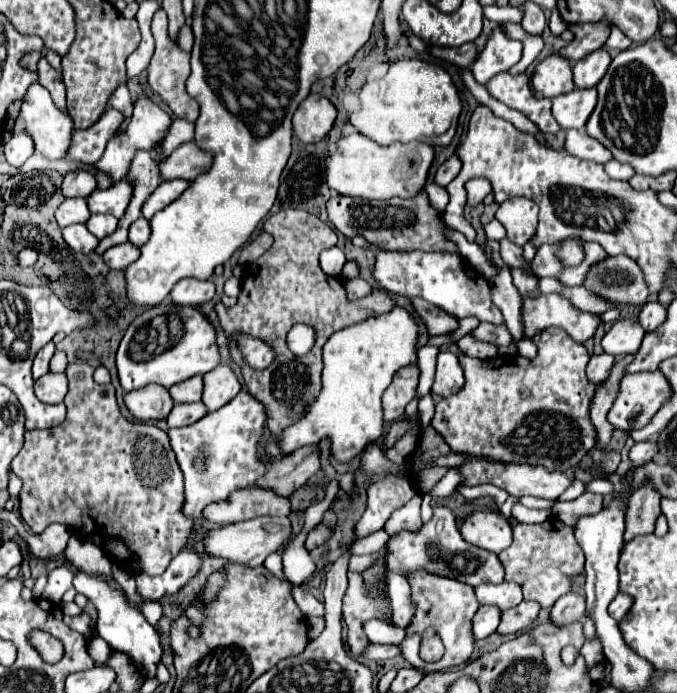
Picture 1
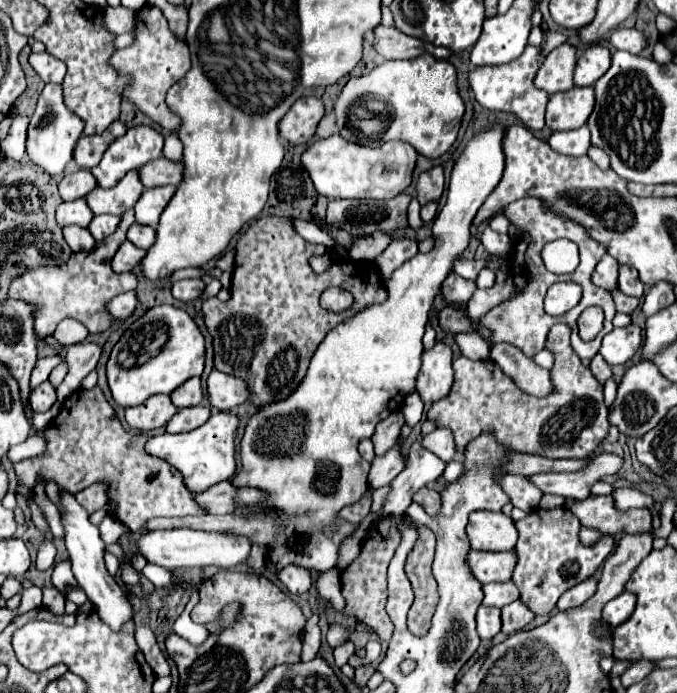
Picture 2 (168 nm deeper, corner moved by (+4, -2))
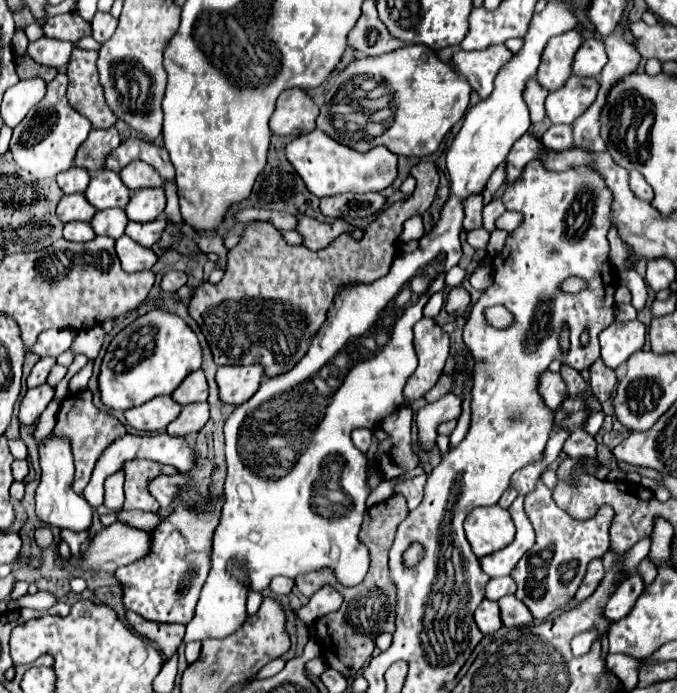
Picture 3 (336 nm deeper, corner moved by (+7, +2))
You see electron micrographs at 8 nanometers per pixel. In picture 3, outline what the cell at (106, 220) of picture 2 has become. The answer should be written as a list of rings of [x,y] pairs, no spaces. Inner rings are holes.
[[[102,209],[102,211],[96,211],[96,215],[90,223],[92,223],[96,235],[106,235],[106,237],[118,239],[124,235],[128,217],[126,217],[124,209]]]

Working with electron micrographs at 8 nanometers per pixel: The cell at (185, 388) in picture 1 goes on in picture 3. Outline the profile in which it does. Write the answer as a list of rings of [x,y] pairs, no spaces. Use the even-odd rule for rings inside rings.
[[[198,369],[196,373],[190,373],[180,387],[172,393],[172,399],[180,405],[190,405],[190,403],[198,403],[198,401],[206,401],[208,399],[208,385],[206,385],[206,377],[204,371]]]

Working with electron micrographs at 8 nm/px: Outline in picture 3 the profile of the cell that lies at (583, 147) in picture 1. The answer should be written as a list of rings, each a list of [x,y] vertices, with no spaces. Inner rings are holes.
[[[552,125],[544,135],[542,143],[554,151],[570,149],[572,143],[572,125]]]

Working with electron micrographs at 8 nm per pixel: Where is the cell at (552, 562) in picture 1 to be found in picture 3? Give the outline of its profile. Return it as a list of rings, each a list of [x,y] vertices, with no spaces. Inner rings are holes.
[[[538,479],[536,489],[526,495],[524,507],[528,519],[534,525],[536,543],[514,567],[512,579],[518,585],[516,597],[530,609],[534,619],[546,619],[550,613],[562,609],[574,599],[576,589],[584,579],[588,563],[608,551],[608,529],[612,525],[614,509],[604,505],[592,519],[576,521],[568,513],[558,509],[558,505],[552,501],[552,491],[542,483],[542,479]]]

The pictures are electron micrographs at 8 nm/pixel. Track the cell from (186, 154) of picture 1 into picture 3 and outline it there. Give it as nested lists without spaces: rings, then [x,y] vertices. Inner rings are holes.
[[[132,161],[132,165],[126,165],[120,171],[120,177],[130,191],[142,187],[162,187],[162,177],[156,173],[156,169],[152,169],[152,165],[144,161]]]

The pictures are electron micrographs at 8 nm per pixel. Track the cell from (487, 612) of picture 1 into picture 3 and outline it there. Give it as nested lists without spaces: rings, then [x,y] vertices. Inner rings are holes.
[[[484,599],[476,613],[474,613],[474,619],[476,619],[476,625],[478,629],[488,635],[488,633],[496,633],[500,627],[502,627],[502,619],[500,619],[500,609],[498,609],[498,603],[496,601],[488,601]]]

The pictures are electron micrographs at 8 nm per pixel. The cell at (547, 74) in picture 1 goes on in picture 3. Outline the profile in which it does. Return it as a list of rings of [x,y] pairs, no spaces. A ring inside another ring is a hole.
[[[576,29],[564,35],[556,35],[548,41],[536,77],[544,89],[554,91],[556,87],[562,87],[568,81],[572,73],[572,59],[580,43],[582,43],[582,35]]]

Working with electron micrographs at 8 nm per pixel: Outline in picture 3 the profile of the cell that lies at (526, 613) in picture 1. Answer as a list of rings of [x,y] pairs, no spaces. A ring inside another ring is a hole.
[[[506,595],[498,601],[500,605],[500,613],[502,613],[502,623],[504,627],[520,627],[520,625],[528,625],[532,623],[532,613],[528,611],[528,607],[524,607],[514,595]]]

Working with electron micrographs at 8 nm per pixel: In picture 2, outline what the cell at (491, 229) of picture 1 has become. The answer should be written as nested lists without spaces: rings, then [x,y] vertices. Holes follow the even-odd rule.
[[[497,213],[495,217],[491,217],[489,219],[489,223],[487,223],[493,231],[497,231],[497,233],[507,233],[507,227],[509,227],[509,221],[507,221],[507,217],[503,215],[503,213]]]

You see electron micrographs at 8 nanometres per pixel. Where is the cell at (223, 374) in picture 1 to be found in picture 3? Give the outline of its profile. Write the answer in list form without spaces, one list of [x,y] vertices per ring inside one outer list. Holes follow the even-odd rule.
[[[224,365],[218,367],[216,383],[220,387],[220,399],[228,405],[246,403],[264,379],[264,367],[254,365]]]

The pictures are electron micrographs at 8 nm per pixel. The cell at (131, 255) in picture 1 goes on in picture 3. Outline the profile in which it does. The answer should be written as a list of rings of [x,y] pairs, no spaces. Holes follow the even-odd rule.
[[[122,235],[120,239],[116,239],[116,253],[122,261],[122,269],[130,273],[152,269],[154,263],[158,261],[158,255],[152,249],[138,245],[128,235]]]

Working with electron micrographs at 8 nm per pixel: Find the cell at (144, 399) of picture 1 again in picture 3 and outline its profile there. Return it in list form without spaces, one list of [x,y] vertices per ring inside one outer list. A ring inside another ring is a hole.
[[[168,395],[168,397],[154,397],[152,401],[140,407],[128,409],[128,413],[124,415],[130,427],[146,433],[156,433],[156,431],[164,431],[166,425],[172,423],[180,411],[182,411],[182,405],[178,405]]]

